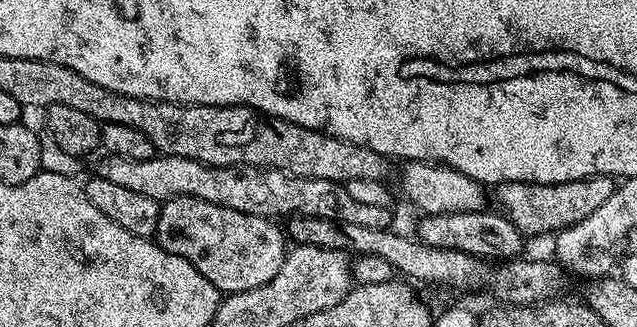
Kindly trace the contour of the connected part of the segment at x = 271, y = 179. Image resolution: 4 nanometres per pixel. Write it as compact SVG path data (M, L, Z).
M104 156L98 174L114 184L122 184L122 188L130 188L130 192L142 192L142 196L150 196L161 204L167 203L167 198L196 198L197 203L209 202L273 220L279 219L279 214L284 214L297 218L318 216L322 220L338 220L379 230L389 229L393 225L387 205L361 204L350 196L347 185L294 176L261 166L207 166L198 160L178 156L155 156L146 160Z

